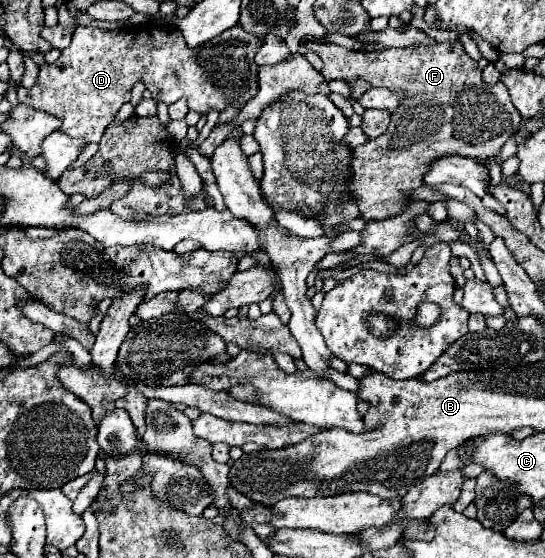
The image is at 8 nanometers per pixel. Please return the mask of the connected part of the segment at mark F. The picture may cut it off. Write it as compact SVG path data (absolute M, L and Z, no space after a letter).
M312 41L306 43L310 51L316 49L318 57L324 61L322 75L326 79L344 79L352 83L355 100L360 99L364 92L374 87L394 89L398 93L406 93L406 101L398 107L398 113L392 113L390 127L378 139L368 141L352 151L352 177L350 177L350 193L358 199L360 213L364 219L386 219L402 213L412 199L406 197L408 191L416 191L424 185L422 177L426 169L438 159L450 153L460 157L472 157L476 161L490 161L502 163L500 149L504 143L518 133L522 123L522 115L514 109L508 89L502 81L496 85L488 85L482 81L482 71L478 63L464 51L460 41L446 41L434 45L412 45L412 47L398 47L398 49L384 49L384 51L350 51L338 45L314 45Z

